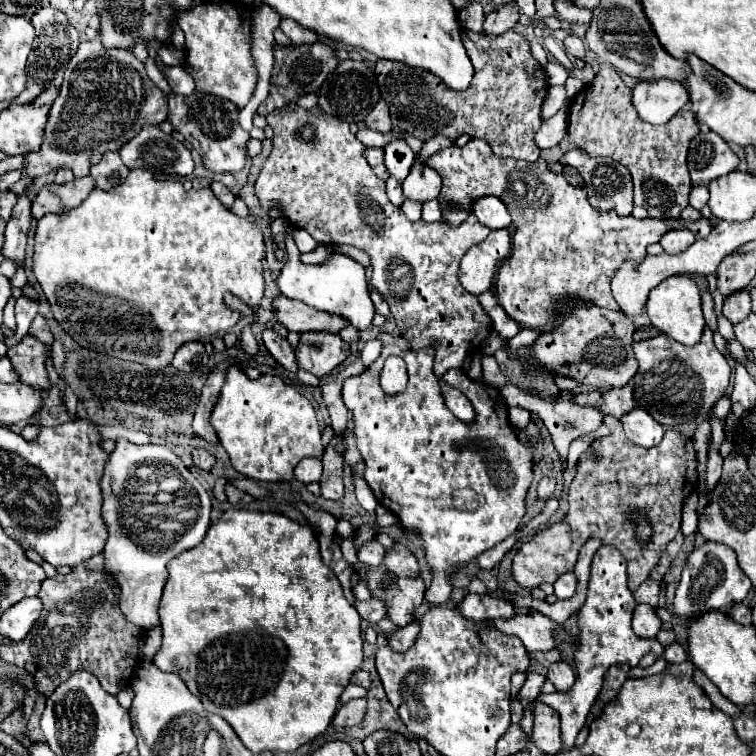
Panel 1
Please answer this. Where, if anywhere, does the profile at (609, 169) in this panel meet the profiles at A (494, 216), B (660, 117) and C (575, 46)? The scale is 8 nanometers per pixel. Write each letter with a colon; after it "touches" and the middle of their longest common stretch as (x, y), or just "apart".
A: apart
B: apart
C: apart

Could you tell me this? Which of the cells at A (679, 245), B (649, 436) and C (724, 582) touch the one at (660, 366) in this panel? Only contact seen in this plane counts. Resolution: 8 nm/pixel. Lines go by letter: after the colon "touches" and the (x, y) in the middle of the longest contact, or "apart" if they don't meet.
A: apart
B: touches (651, 415)
C: apart

